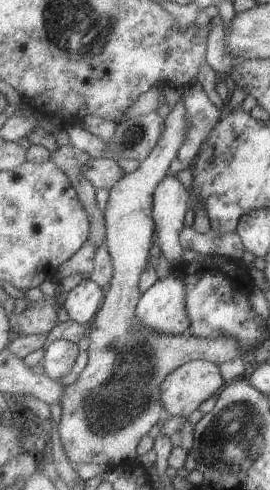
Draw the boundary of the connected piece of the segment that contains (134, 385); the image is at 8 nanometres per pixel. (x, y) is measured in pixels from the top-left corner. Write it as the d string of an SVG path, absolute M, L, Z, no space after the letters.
M178 99L169 114L164 118L163 135L151 154L141 162L139 170L124 176L110 192L110 199L105 208L107 225L106 240L112 256L115 269L111 287L105 295L103 306L92 322L89 334L89 362L83 372L80 372L80 380L74 386L64 386L64 418L61 419L61 440L66 450L66 457L74 464L113 463L120 465L127 461L137 460L140 442L150 428L157 424L165 414L161 398L163 390L161 384L169 374L182 364L192 360L208 360L212 364L220 365L224 362L244 356L244 350L240 342L236 342L230 336L218 336L218 338L203 338L196 336L183 336L182 334L167 334L154 332L146 328L136 310L144 294L142 292L141 278L144 268L147 267L148 256L155 249L154 223L151 216L152 193L168 174L170 162L176 157L180 144L184 143L186 136L186 118L184 118L183 102Z

